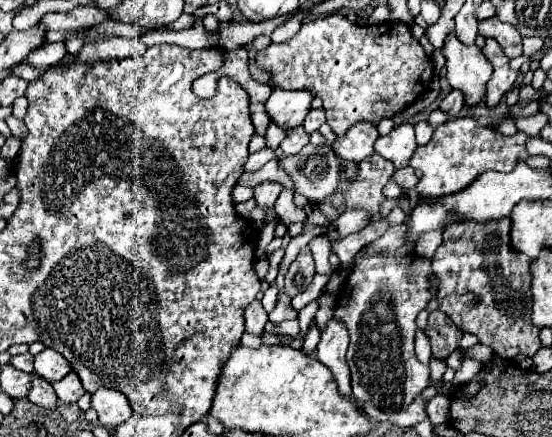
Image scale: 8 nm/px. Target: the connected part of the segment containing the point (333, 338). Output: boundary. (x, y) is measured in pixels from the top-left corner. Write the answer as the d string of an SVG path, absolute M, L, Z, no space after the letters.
M329 321L327 329L321 333L321 341L317 345L317 361L327 365L337 381L339 393L343 397L351 397L351 377L349 377L349 365L345 363L345 353L349 345L349 335L339 321Z

